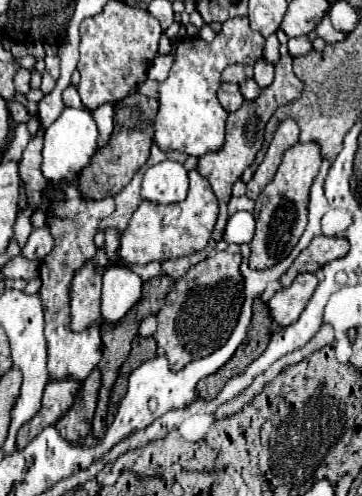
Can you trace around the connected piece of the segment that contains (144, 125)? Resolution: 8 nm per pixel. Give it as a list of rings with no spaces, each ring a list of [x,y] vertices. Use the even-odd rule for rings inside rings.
[[[131,93],[123,101],[115,105],[115,127],[109,143],[95,153],[89,167],[83,169],[77,187],[83,199],[103,199],[103,197],[115,197],[135,175],[137,169],[141,169],[149,157],[149,147],[153,141],[153,121],[157,115],[157,101],[147,99],[141,93]]]

